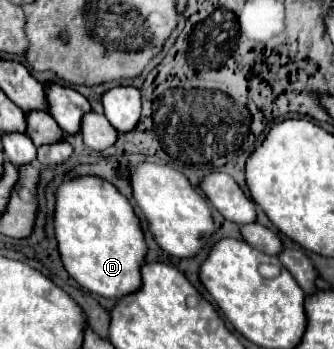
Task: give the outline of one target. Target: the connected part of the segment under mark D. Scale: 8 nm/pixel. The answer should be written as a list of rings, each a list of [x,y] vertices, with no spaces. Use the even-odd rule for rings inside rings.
[[[88,175],[62,183],[56,199],[54,225],[62,263],[70,277],[84,289],[102,297],[122,299],[142,287],[140,267],[148,253],[144,231],[130,199],[110,181]]]

